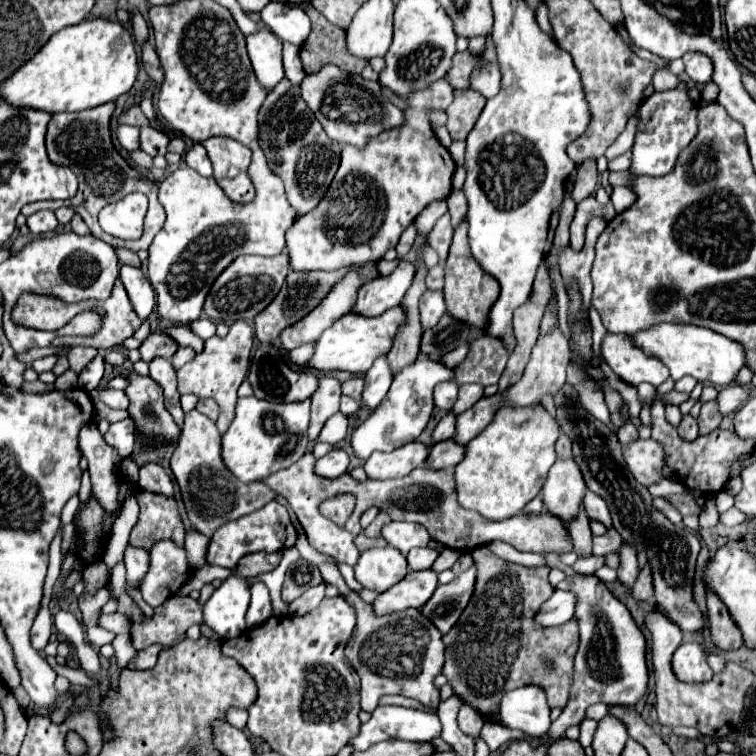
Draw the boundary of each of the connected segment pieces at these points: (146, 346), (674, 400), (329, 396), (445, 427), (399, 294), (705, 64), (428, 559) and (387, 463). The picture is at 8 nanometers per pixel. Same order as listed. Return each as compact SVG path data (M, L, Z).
M154 331L154 333L150 333L150 335L142 341L142 345L140 345L138 351L140 351L140 355L142 355L142 361L150 363L154 357L172 359L172 355L176 353L176 349L178 349L178 343L176 343L170 335L162 333L162 331Z
M673 390L672 392L668 393L663 397L660 397L658 394L656 394L653 402L657 399L657 400L662 400L665 404L680 405L689 398L690 398L689 394L681 393Z
M320 377L316 395L312 395L312 419L308 427L308 439L316 439L320 429L324 427L326 419L338 413L340 397L342 397L342 383L336 377Z
M448 413L444 419L440 419L440 423L436 425L436 429L434 429L434 433L432 433L432 441L434 441L434 443L452 437L452 431L454 431L454 419L456 419L454 413Z
M400 261L400 265L388 275L378 277L358 291L358 301L352 311L360 315L380 315L390 307L402 303L406 291L416 275L416 265L410 261Z
M684 53L682 55L682 61L686 65L686 73L688 77L694 81L694 83L708 83L712 79L712 71L714 71L714 65L712 61L708 59L708 55L704 53Z
M430 547L412 549L412 551L406 555L406 559L408 559L408 567L414 569L414 571L432 567L432 563L436 561L436 557L438 557L438 551L436 551L436 549L430 549Z
M412 441L390 453L374 451L366 463L364 471L370 479L398 479L408 475L412 469L420 467L428 457L428 447L420 441Z

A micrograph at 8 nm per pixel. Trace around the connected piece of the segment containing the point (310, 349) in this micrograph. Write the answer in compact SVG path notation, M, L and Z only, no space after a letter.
M316 341L304 343L304 345L296 347L296 349L292 349L290 351L290 363L292 365L304 365L304 363L308 363L312 359L312 355L314 355L314 349L316 349Z

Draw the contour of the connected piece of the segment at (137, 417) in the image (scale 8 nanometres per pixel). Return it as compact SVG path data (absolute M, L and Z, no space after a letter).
M132 373L130 385L126 387L126 395L130 399L128 413L138 427L140 441L146 441L146 443L178 441L180 429L172 419L172 415L168 415L162 401L160 385L154 379Z

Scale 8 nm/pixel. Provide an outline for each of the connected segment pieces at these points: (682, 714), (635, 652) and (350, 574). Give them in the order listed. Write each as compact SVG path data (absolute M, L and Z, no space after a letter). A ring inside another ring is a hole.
M652 611L646 615L644 625L652 635L652 665L654 665L654 693L656 709L662 725L684 725L696 727L704 737L724 737L736 729L740 713L744 709L744 695L754 681L754 673L736 665L726 663L724 671L716 673L706 683L686 683L680 681L672 669L672 655L680 647L684 635L676 623L672 623L664 613Z
M572 575L566 577L558 589L572 591L576 595L574 619L580 627L580 647L574 657L570 699L550 727L552 739L562 737L566 727L580 725L590 705L634 705L644 697L648 685L646 639L630 617L630 611L608 591L608 587L596 575Z
M338 563L338 567L346 584L351 590L355 592L359 592L360 590L362 590L363 588L362 585L358 583L357 580L355 579L354 570L352 569L353 567L343 563Z

